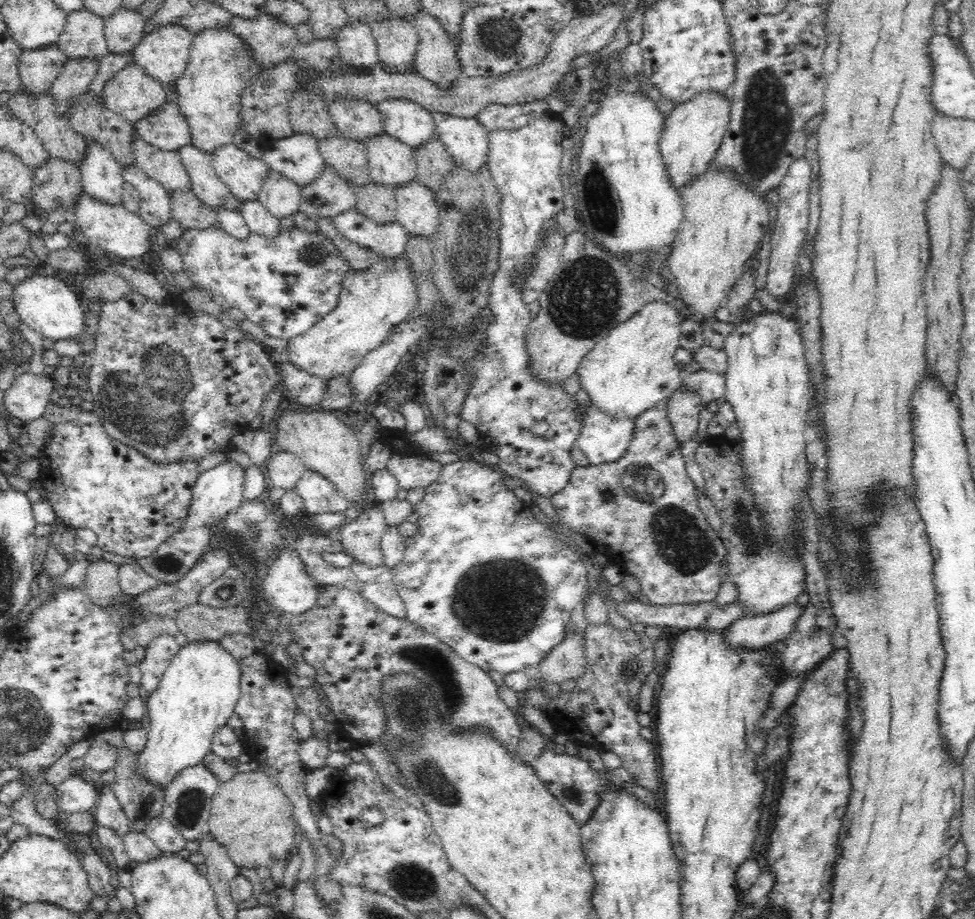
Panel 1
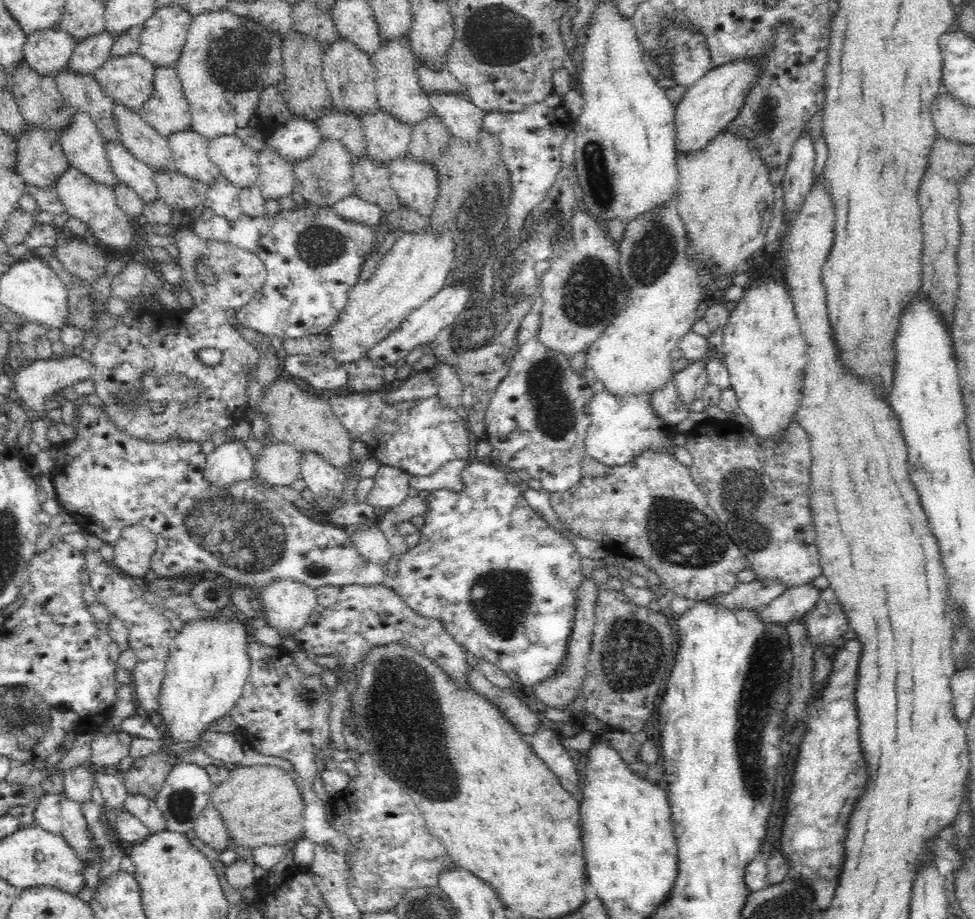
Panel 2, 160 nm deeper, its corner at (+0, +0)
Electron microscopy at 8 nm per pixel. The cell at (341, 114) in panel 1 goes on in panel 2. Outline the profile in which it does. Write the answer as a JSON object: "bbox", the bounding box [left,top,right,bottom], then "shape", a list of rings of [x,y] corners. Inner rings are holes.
{"bbox":[322,37,380,119],"shape":[[[338,37],[330,44],[330,48],[323,52],[322,67],[325,82],[330,91],[331,101],[335,110],[353,114],[361,119],[366,112],[380,110],[375,87],[376,74],[372,57],[359,50],[354,42]]]}

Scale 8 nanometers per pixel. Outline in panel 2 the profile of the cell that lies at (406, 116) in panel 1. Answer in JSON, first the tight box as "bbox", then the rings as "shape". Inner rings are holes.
{"bbox":[372,38,433,126],"shape":[[[409,38],[382,42],[380,48],[374,53],[372,62],[375,67],[375,87],[380,110],[394,115],[398,122],[410,126],[433,113],[429,96],[422,89],[418,77],[418,70],[422,66],[421,61],[412,49]]]}

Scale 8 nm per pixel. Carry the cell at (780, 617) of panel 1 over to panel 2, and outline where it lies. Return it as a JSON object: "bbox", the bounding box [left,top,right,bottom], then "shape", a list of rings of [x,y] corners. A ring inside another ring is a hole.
{"bbox":[758,583,821,627],"shape":[[[811,583],[804,586],[794,586],[786,589],[770,604],[758,610],[762,621],[778,623],[785,627],[792,619],[802,619],[806,611],[809,611],[818,602],[821,590]]]}

